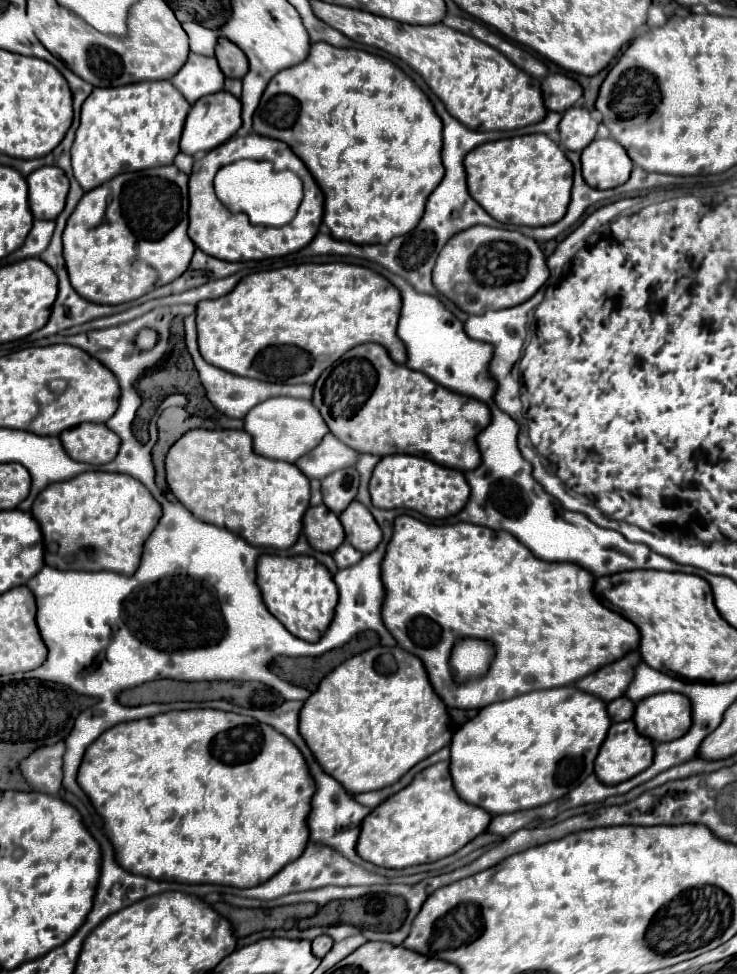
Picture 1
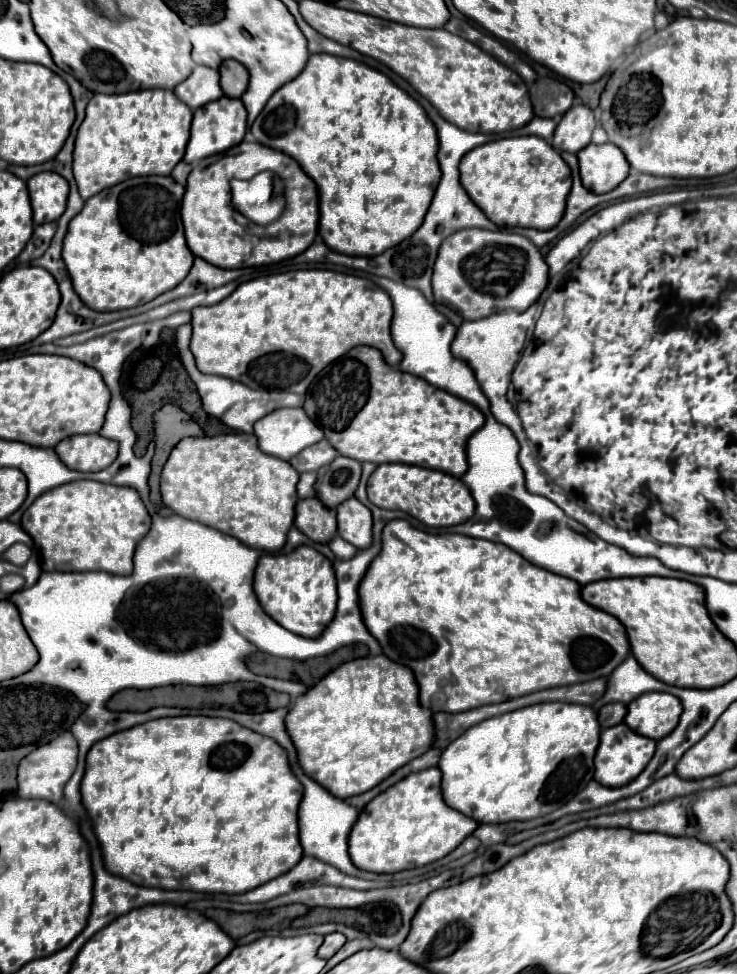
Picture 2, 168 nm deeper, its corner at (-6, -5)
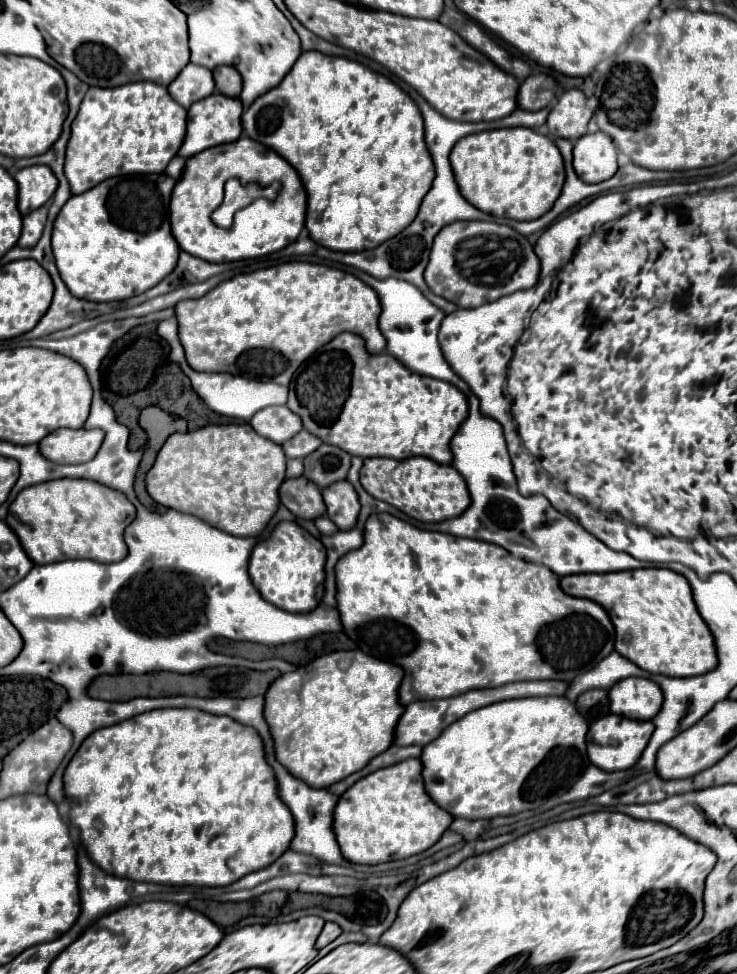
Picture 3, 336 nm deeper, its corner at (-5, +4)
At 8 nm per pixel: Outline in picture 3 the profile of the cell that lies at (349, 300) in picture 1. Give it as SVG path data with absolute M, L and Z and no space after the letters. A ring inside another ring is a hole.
M290 261L268 269L238 274L228 281L218 283L200 299L180 301L174 311L178 319L178 337L184 347L186 361L194 371L224 371L254 381L268 381L284 375L286 371L286 387L290 385L296 369L314 351L318 351L322 343L328 343L338 333L350 331L360 335L366 341L366 349L370 353L378 353L386 347L386 339L378 329L378 295L354 275L346 275L338 269L316 263Z

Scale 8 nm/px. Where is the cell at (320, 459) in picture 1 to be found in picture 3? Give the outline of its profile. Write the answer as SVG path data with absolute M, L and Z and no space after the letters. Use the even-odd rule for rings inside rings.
M302 429L298 435L282 443L282 451L286 457L306 457L310 451L314 451L322 441L314 435L310 435L306 429Z

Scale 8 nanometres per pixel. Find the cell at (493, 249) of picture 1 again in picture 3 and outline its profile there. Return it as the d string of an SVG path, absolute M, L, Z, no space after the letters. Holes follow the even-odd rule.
M454 221L436 235L432 251L430 251L430 263L424 271L424 279L436 295L452 301L454 305L480 307L504 295L534 287L538 281L538 273L540 273L540 263L532 251L532 245L528 243L524 235L520 235L512 227L490 223L490 221Z

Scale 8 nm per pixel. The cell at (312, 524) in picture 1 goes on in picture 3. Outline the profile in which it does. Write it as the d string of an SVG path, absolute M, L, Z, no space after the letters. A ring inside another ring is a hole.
M306 477L286 479L282 483L280 503L302 519L316 519L326 513L326 505L322 503L320 489L314 483L310 483Z

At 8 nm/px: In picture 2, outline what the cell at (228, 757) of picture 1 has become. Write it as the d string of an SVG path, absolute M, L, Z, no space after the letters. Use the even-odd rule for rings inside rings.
M179 716L179 718L159 718L139 726L133 726L123 732L115 732L103 740L99 740L87 754L87 768L81 780L81 796L83 806L95 822L97 838L103 846L103 858L107 868L119 876L127 876L133 884L143 884L151 888L167 888L167 890L193 890L193 892L209 892L209 894L243 894L251 888L265 884L267 880L275 880L291 870L301 858L303 850L299 844L299 826L297 826L297 810L301 802L303 788L299 780L293 776L287 752L269 736L263 736L255 730L249 730L229 718L209 718L209 716Z

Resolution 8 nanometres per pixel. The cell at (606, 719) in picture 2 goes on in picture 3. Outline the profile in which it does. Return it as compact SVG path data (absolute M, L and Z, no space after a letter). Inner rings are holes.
M590 689L590 691L582 693L576 699L576 709L588 723L592 723L594 719L600 719L602 715L608 715L610 707L608 707L608 699L606 699L606 691Z

